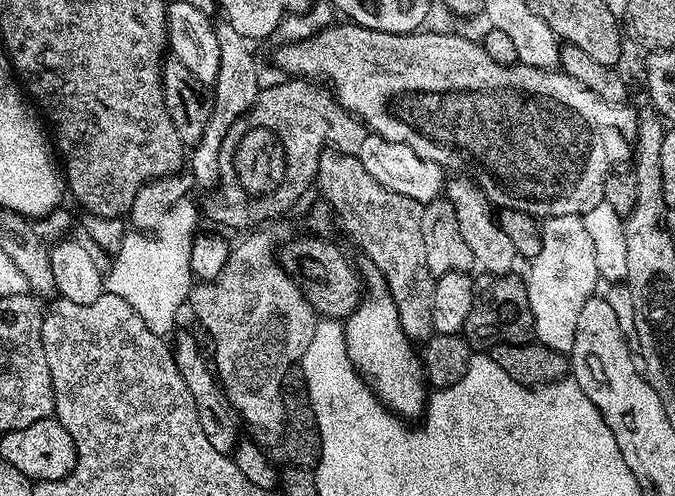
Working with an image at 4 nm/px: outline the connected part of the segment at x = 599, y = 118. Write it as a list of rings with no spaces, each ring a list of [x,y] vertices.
[[[351,22],[333,23],[323,28],[321,32],[315,32],[307,36],[305,40],[289,40],[281,43],[281,48],[276,52],[275,67],[281,73],[292,78],[307,78],[313,82],[324,82],[328,79],[327,87],[330,89],[336,101],[350,113],[351,116],[361,120],[365,129],[371,135],[381,136],[390,142],[402,142],[418,154],[418,158],[426,158],[439,164],[445,170],[456,168],[462,163],[468,167],[467,175],[476,182],[484,192],[486,198],[497,209],[513,208],[522,210],[526,214],[537,218],[550,216],[579,216],[583,217],[585,212],[594,209],[594,206],[604,199],[604,180],[617,166],[631,161],[634,156],[634,141],[636,138],[637,113],[631,112],[624,104],[611,104],[602,102],[594,90],[586,90],[582,82],[574,82],[565,72],[551,68],[535,68],[522,63],[503,64],[490,54],[486,54],[483,43],[467,40],[464,36],[455,36],[452,32],[383,32],[382,30],[370,30],[363,28],[361,24]]]

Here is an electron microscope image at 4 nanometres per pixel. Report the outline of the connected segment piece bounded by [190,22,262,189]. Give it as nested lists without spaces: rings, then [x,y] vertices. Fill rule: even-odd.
[[[227,22],[216,24],[216,37],[218,38],[218,50],[222,52],[222,63],[218,66],[218,78],[214,85],[214,91],[211,93],[210,122],[206,126],[202,138],[190,152],[190,171],[193,181],[199,187],[201,184],[204,188],[209,187],[208,189],[211,189],[218,181],[218,154],[222,150],[222,142],[226,138],[230,126],[234,126],[238,117],[252,107],[256,95],[259,94],[262,87],[256,60],[252,57],[253,45]]]

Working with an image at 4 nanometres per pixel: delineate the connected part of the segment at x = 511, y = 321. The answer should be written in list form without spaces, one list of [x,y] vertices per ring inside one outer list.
[[[484,272],[472,281],[474,302],[470,306],[470,318],[466,318],[465,340],[476,350],[490,350],[499,344],[527,344],[533,339],[532,315],[528,286],[516,274],[496,275]]]

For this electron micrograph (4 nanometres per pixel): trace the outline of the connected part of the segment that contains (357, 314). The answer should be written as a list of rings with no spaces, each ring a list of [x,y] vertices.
[[[372,263],[364,266],[364,293],[360,305],[343,321],[348,357],[386,408],[401,418],[423,417],[430,392],[426,387],[421,357],[417,349],[416,352],[412,349],[415,348],[413,341],[406,338],[402,322],[398,322],[398,306],[394,306],[394,298],[390,298],[390,290],[382,274]]]

